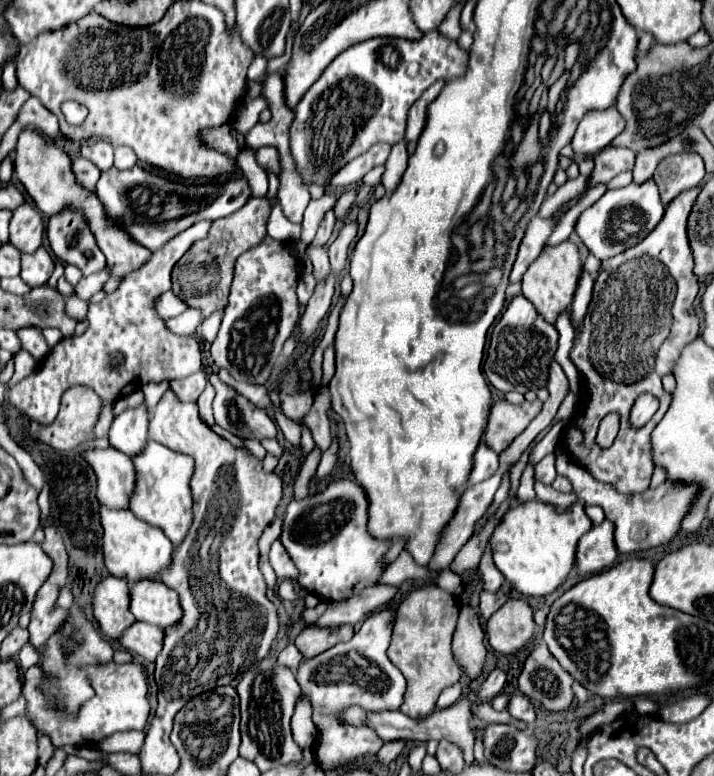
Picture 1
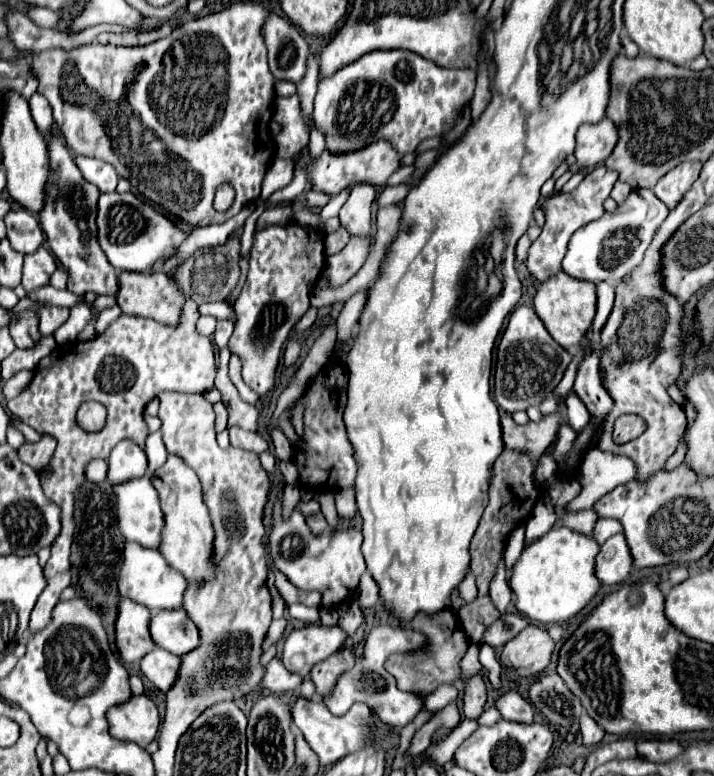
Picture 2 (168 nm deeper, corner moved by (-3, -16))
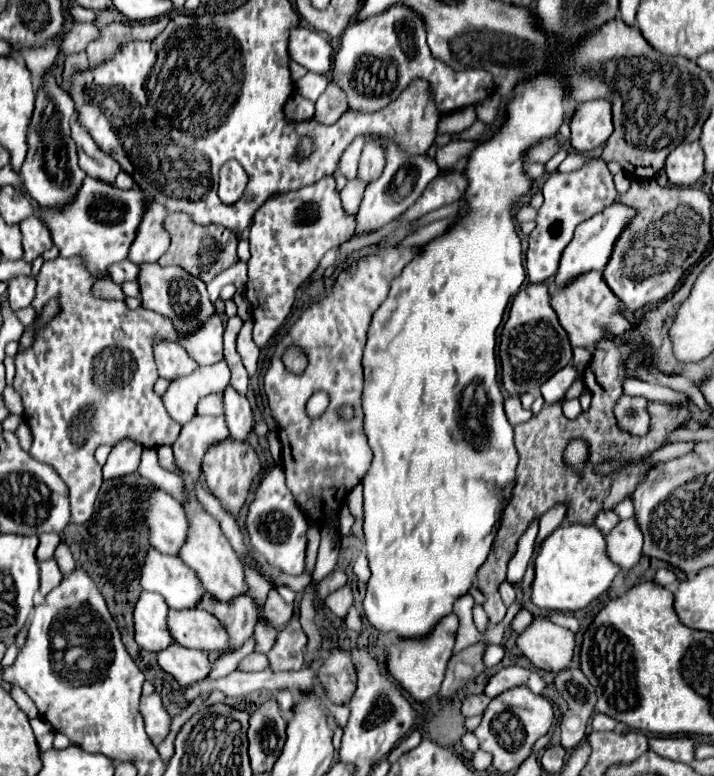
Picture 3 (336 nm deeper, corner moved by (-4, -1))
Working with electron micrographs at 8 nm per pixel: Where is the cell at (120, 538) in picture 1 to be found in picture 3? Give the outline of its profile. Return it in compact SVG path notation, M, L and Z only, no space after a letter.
M156 549L148 551L140 585L146 591L160 593L170 609L194 609L206 595L196 573L180 559Z

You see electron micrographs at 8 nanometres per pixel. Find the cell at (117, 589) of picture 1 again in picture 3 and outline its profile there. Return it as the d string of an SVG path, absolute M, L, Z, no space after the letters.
M142 591L134 613L136 643L146 651L162 651L172 645L172 635L168 631L168 605L158 593Z

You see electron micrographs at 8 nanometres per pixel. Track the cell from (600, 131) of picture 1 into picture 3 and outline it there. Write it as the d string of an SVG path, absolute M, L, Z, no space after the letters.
M596 99L580 103L574 111L570 131L570 143L580 153L588 153L606 143L606 139L612 135L610 101Z

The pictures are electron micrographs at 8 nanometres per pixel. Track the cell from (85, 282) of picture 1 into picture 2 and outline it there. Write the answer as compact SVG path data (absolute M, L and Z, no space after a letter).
M45 306L39 310L39 330L43 336L53 334L65 320L69 318L69 308L61 306Z

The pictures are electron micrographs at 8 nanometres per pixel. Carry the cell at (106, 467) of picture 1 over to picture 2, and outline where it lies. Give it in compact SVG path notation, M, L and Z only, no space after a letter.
M147 476L143 478L131 478L121 484L113 484L113 494L115 494L115 512L117 512L117 526L121 534L127 540L135 540L139 544L145 544L147 548L157 548L159 546L159 532L163 526L163 514L159 508L159 496L157 490L153 488L151 480Z

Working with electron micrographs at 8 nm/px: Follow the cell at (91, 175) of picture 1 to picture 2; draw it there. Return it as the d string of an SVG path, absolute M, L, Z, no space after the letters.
M51 138L49 142L49 156L51 156L51 170L53 178L49 180L47 190L47 204L39 214L41 228L47 236L47 246L51 254L61 262L61 266L69 274L67 290L81 296L85 292L95 292L103 296L113 296L117 292L117 272L107 262L105 252L101 252L97 242L97 200L101 190L95 184L89 184L77 164L73 162L65 142L61 138Z

